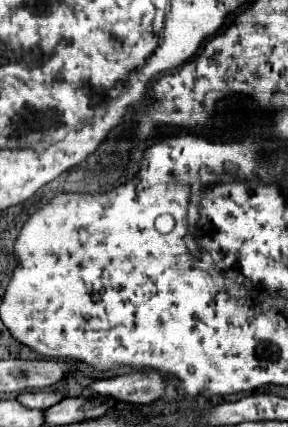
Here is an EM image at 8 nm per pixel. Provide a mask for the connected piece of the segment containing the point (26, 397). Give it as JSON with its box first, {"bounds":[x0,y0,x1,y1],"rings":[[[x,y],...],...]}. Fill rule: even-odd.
{"bounds":[16,391,62,411],"rings":[[[32,391],[32,393],[20,393],[16,397],[16,401],[20,401],[24,407],[40,409],[40,411],[56,405],[60,399],[62,399],[62,395],[56,391]]]}

